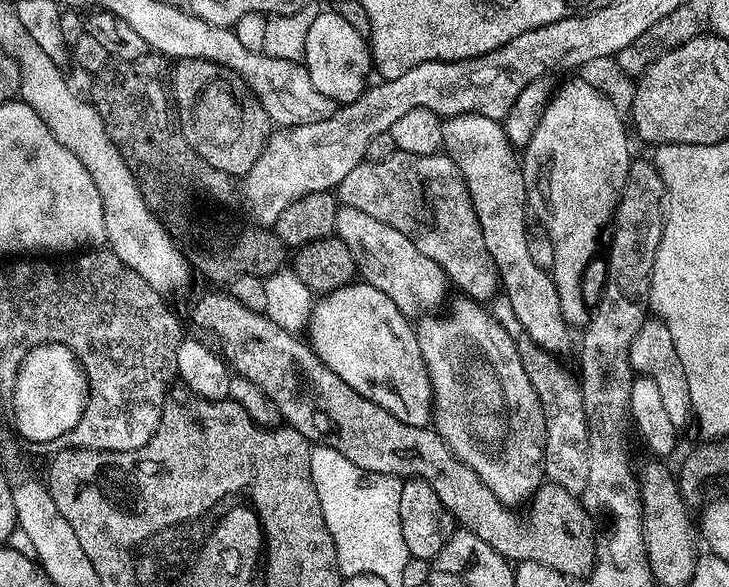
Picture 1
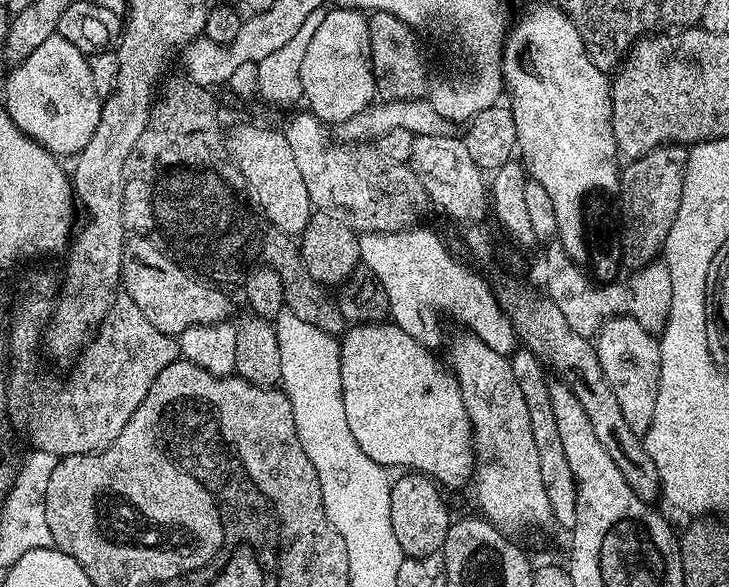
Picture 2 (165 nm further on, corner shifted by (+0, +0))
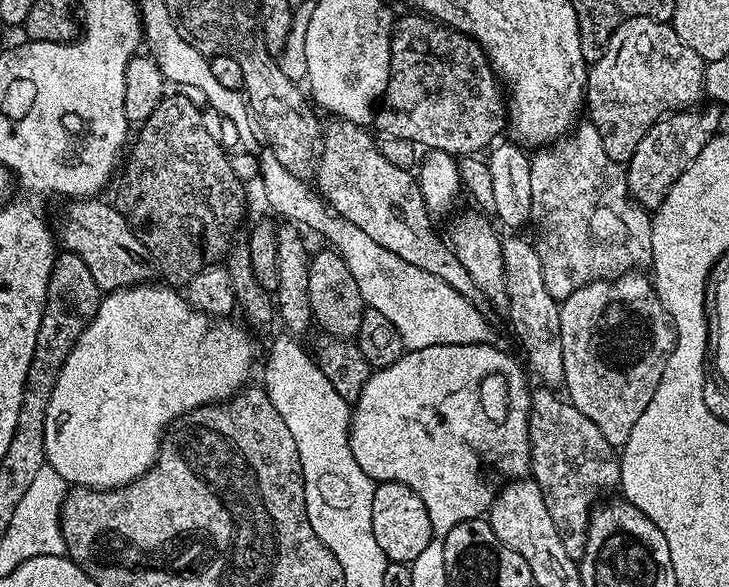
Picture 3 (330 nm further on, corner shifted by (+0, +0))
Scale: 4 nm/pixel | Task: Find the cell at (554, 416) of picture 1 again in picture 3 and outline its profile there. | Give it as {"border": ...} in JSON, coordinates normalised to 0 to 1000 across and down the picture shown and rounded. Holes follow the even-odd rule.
{"border":[[[741,658],[737,663],[730,668],[724,714],[724,744],[730,761],[727,811],[738,821],[743,835],[749,869],[754,869],[754,882],[760,882],[760,903],[765,903],[765,917],[771,917],[771,932],[785,954],[793,957],[804,937],[807,891],[824,850],[822,845],[833,831],[844,833],[850,823],[850,780],[846,765],[841,763],[837,753],[831,753],[831,746],[826,746],[826,733],[820,733],[820,726],[815,726],[815,719],[804,712],[804,705],[798,705],[778,680],[767,681],[764,670],[754,661]]]}

